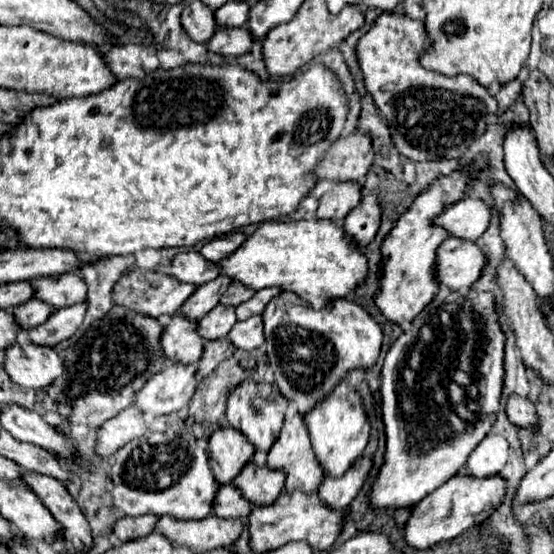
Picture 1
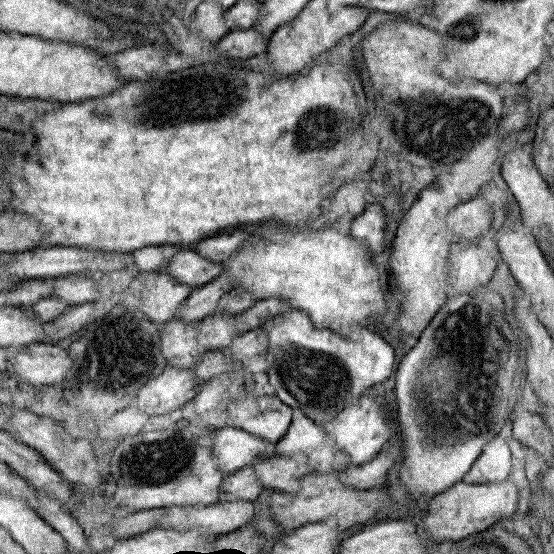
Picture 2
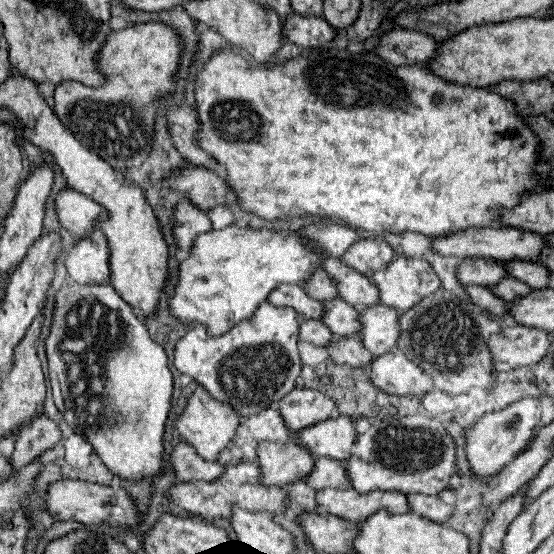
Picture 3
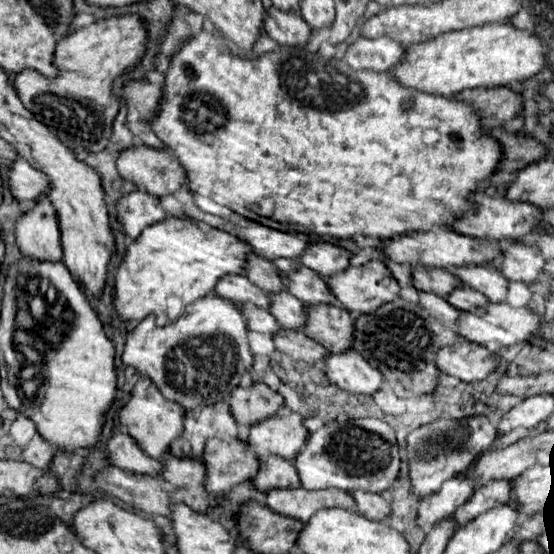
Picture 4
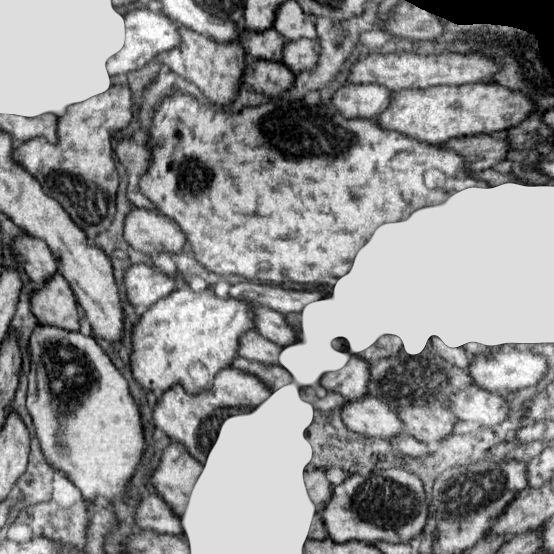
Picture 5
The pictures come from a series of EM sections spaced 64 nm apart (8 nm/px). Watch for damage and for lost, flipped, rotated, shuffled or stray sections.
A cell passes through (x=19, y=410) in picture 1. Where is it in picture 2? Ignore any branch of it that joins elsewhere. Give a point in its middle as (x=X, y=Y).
(x=71, y=457)

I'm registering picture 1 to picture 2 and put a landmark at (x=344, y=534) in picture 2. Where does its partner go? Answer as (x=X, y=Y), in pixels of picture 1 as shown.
(x=326, y=551)

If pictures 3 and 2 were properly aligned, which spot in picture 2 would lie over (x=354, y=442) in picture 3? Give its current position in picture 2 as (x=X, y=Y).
(x=219, y=453)

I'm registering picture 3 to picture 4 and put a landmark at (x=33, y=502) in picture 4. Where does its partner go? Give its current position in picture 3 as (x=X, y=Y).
(x=96, y=525)

